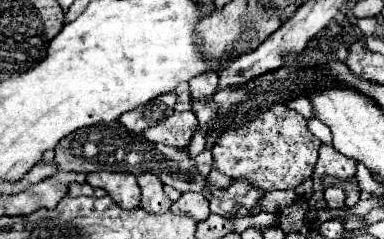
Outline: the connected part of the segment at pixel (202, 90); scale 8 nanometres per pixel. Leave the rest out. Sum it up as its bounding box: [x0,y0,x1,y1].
[189,71,217,99]

